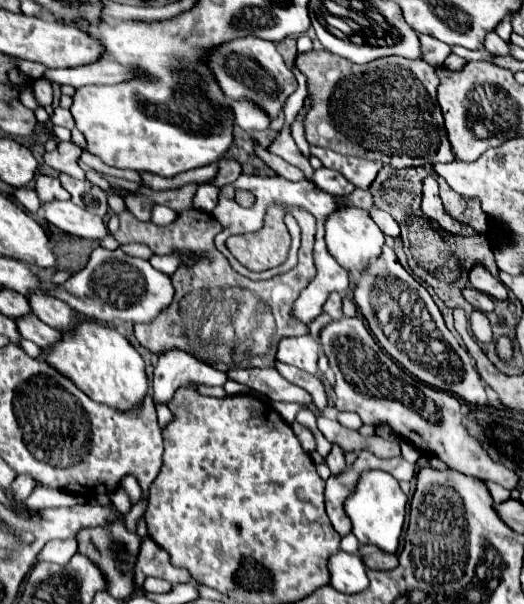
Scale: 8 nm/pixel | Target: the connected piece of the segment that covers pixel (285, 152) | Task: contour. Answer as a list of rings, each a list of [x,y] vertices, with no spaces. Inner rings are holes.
[[[286,120],[284,128],[282,128],[282,130],[280,130],[280,134],[276,136],[276,140],[268,146],[268,150],[270,150],[272,154],[276,154],[276,156],[284,158],[284,160],[286,160],[286,162],[290,162],[290,164],[298,164],[300,168],[304,168],[304,170],[306,170],[304,174],[306,174],[306,176],[308,176],[308,180],[310,180],[310,176],[314,174],[314,170],[312,170],[310,162],[308,162],[306,158],[302,158],[302,156],[300,156],[298,146],[296,146],[296,142],[294,142],[294,138],[292,138],[290,126],[292,126],[292,122],[288,122],[288,120]]]

